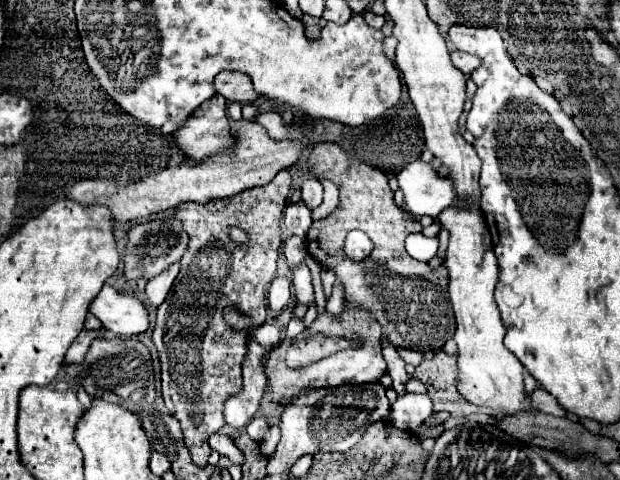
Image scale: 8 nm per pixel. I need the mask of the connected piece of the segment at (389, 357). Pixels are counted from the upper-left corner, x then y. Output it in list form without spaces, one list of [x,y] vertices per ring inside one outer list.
[[[381,343],[381,347],[383,347],[383,357],[385,357],[385,361],[387,361],[387,371],[389,371],[391,379],[393,379],[391,387],[397,391],[397,395],[407,393],[407,391],[405,391],[405,383],[409,381],[409,375],[407,375],[407,371],[405,371],[405,361],[397,355],[397,351],[395,351],[393,345]]]

